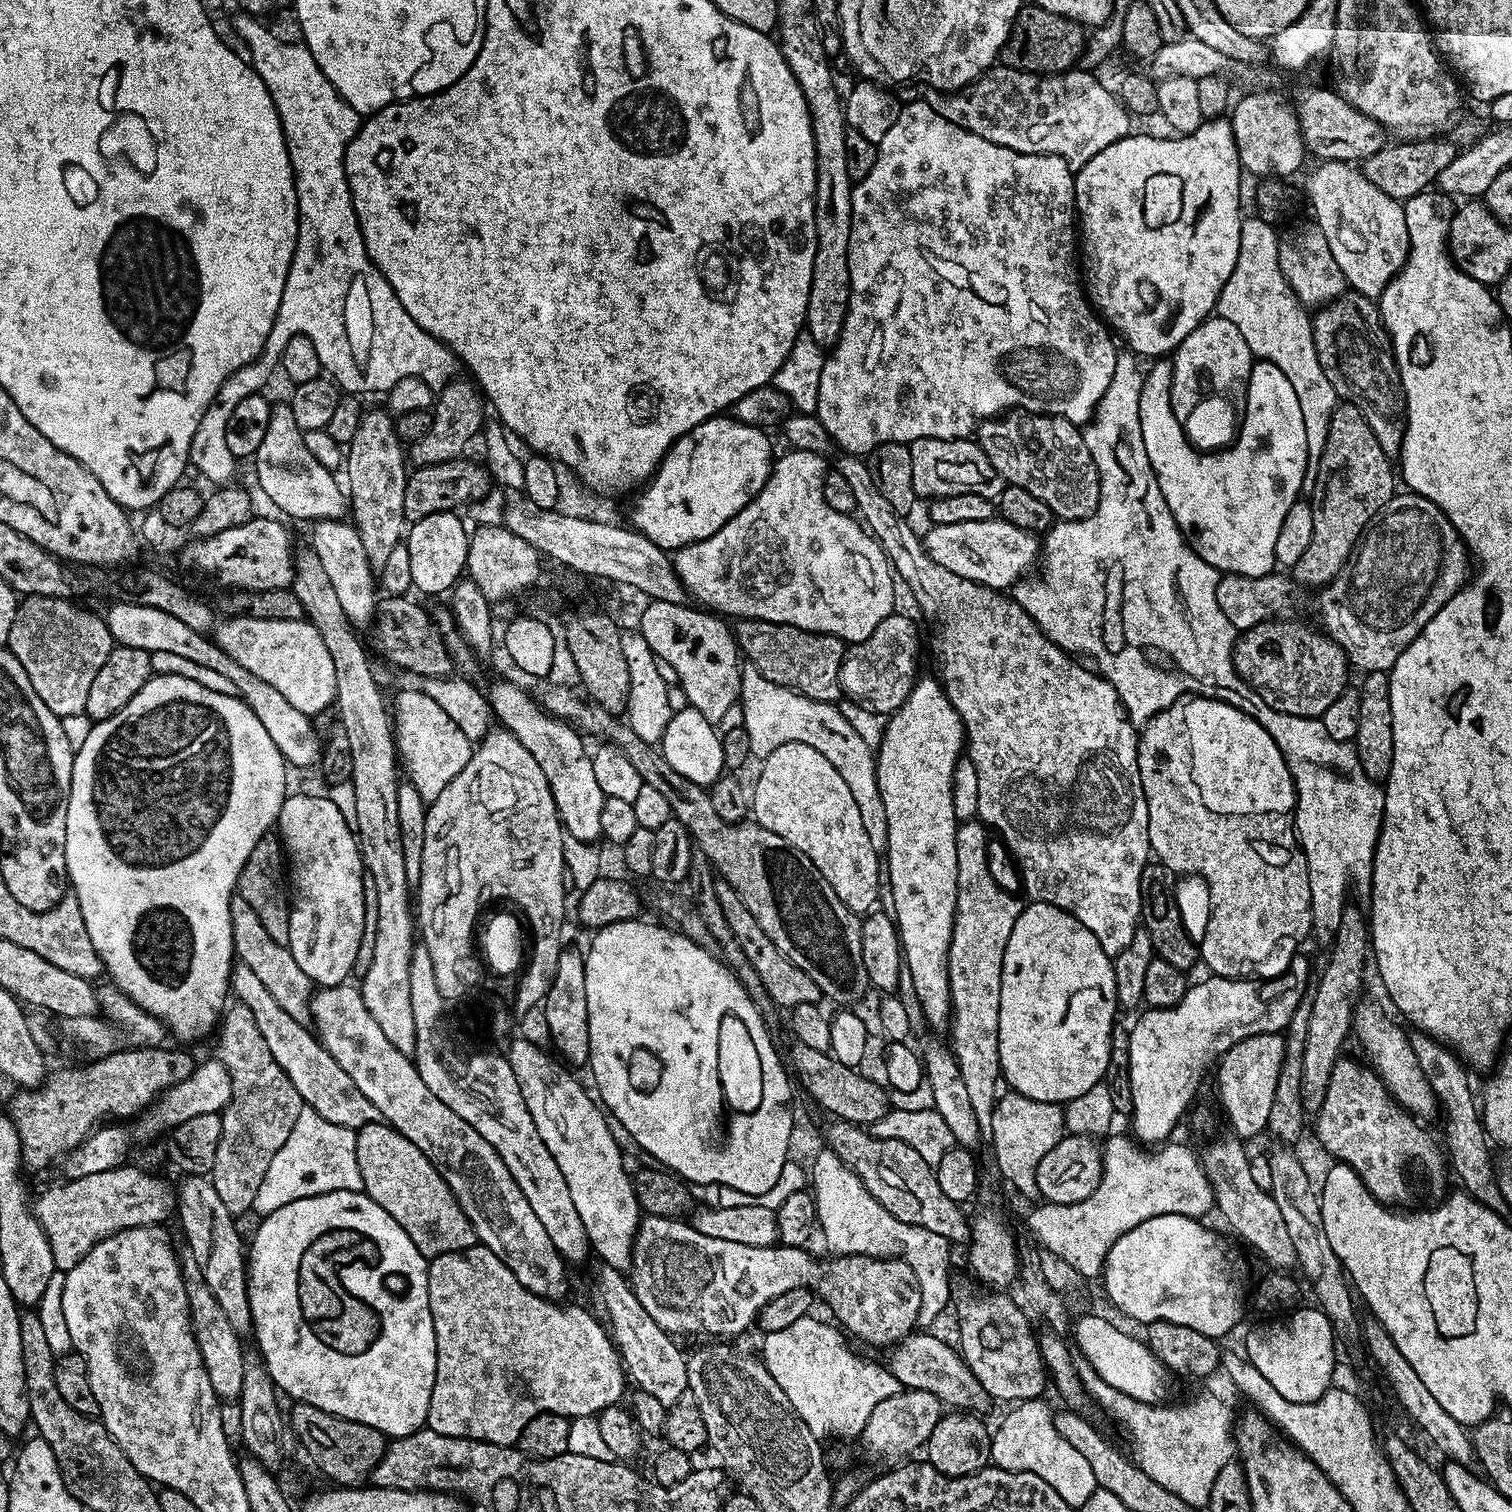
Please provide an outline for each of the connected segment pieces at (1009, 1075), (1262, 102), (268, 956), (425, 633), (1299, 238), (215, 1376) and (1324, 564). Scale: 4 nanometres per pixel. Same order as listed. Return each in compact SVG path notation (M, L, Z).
M1033 900L1025 903L1018 914L1018 922L1014 922L1014 930L1010 930L1010 942L1006 942L1006 954L1002 958L1002 990L1000 991L1000 1009L998 1010L998 1054L1000 1055L1000 1071L1002 1080L1011 1091L1022 1094L1026 1098L1034 1098L1038 1102L1050 1102L1061 1106L1078 1098L1078 1094L1086 1094L1090 1086L1101 1083L1107 1077L1110 1062L1110 1042L1112 1030L1118 1024L1118 1005L1114 990L1113 957L1102 950L1098 938L1074 918L1066 910L1053 904Z
M1252 90L1244 96L1240 101L1233 103L1230 108L1230 119L1232 129L1234 130L1234 142L1238 146L1238 158L1240 159L1240 167L1245 173L1248 172L1252 176L1260 176L1259 178L1285 178L1284 176L1292 176L1304 164L1304 156L1306 157L1306 149L1304 147L1304 139L1300 133L1300 123L1296 117L1293 105L1288 104L1284 100L1280 100L1280 96L1273 90Z
M238 894L233 895L230 902L230 926L236 947L235 959L254 970L254 975L262 982L262 986L270 990L273 998L278 998L278 1006L282 1006L282 1010L286 1010L290 1018L307 1025L314 985L309 976L302 974L302 966L294 962L294 954L288 949L288 945L279 944L274 942L274 938L270 938L270 933L263 928L258 914L254 914L254 909L246 903L246 898Z
M385 595L379 601L374 617L374 629L376 628L376 648L393 664L396 668L401 668L404 672L413 672L417 678L425 677L451 677L454 672L454 661L452 653L448 650L448 643L440 632L440 627L436 625L433 613L427 612L420 604L408 600L407 595L389 596Z
M1316 222L1292 224L1285 232L1279 233L1279 238L1278 266L1282 266L1282 274L1301 304L1316 310L1344 295L1346 283L1342 270L1334 262L1329 242L1326 242L1326 237Z
M191 1258L183 1261L182 1271L192 1333L198 1342L198 1350L202 1354L206 1374L210 1374L210 1386L214 1386L214 1394L221 1401L235 1401L242 1390L242 1378L244 1377L244 1365L246 1363L244 1348L240 1345L243 1344L242 1338L230 1326L222 1306L218 1306L218 1298L214 1298L214 1294L210 1294L210 1286L206 1286L206 1282L202 1278L202 1270L198 1270L198 1266Z
M1343 402L1337 403L1330 422L1330 430L1326 434L1324 453L1314 470L1316 485L1312 488L1312 496L1310 495L1314 514L1314 534L1310 538L1310 546L1306 546L1302 558L1298 558L1298 562L1290 570L1297 585L1323 586L1344 569L1344 563L1351 556L1352 549L1359 544L1360 536L1365 528L1384 509L1384 503L1392 499L1394 495L1392 472L1394 476L1393 461L1382 450L1382 446L1378 446L1378 438L1374 430L1370 430L1370 422L1360 413L1358 406Z

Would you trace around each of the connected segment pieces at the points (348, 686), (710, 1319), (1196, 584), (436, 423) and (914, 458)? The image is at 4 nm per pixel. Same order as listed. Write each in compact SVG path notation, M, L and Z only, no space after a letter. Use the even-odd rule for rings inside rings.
M304 546L304 549L295 553L294 559L296 561L296 576L292 579L292 592L298 598L298 602L302 602L304 612L308 623L313 624L318 630L318 634L322 634L322 642L326 642L326 650L330 653L330 659L334 661L334 682L336 683L336 698L334 701L335 711L340 711L339 727L346 730L346 738L350 741L350 750L352 752L354 761L354 770L352 771L351 782L354 788L355 813L357 815L357 824L354 829L360 841L360 856L364 860L364 870L367 876L374 878L374 887L378 889L378 934L374 938L374 962L370 962L370 971L364 975L359 981L358 987L362 998L366 1002L366 1010L370 1010L371 1017L374 1022L378 1022L379 1029L382 1034L386 1034L386 1038L390 1038L390 1042L394 1042L394 1046L409 1054L415 1053L416 1050L416 1035L414 1034L414 1006L410 1006L410 958L412 957L412 949L414 941L418 936L418 928L414 923L414 896L410 891L410 885L406 878L406 861L402 858L402 830L398 830L398 790L400 789L402 780L401 777L396 777L396 768L398 772L398 753L396 747L396 739L394 737L394 726L390 721L390 710L386 705L384 706L384 696L380 693L380 684L376 681L376 676L372 673L372 664L368 661L368 652L364 649L364 644L359 640L357 629L353 628L352 623L346 618L346 613L342 610L342 605L338 602L338 593L334 591L334 586L330 582L330 577L326 575L326 569L322 567L322 562L318 558L318 554L314 554L311 546Z
M645 1215L636 1231L636 1241L632 1244L630 1283L632 1293L638 1298L638 1302L642 1302L642 1310L646 1310L646 1314L650 1314L650 1318L654 1318L654 1322L658 1322L661 1330L669 1334L677 1334L676 1332L705 1332L708 1335L705 1337L708 1338L732 1338L728 1336L736 1336L739 1332L746 1331L751 1324L753 1327L757 1323L762 1306L766 1306L766 1302L778 1298L778 1294L786 1294L795 1288L811 1288L817 1297L824 1296L825 1302L836 1311L836 1316L840 1319L841 1324L850 1333L856 1334L860 1339L874 1346L891 1347L900 1343L905 1336L909 1335L917 1327L920 1319L922 1294L920 1293L918 1282L914 1278L914 1270L910 1270L910 1266L906 1261L898 1259L878 1260L871 1256L838 1256L829 1259L829 1261L828 1265L819 1264L808 1253L808 1250L804 1248L786 1248L783 1246L763 1248L762 1246L742 1246L738 1242L722 1242L722 1238L706 1238L706 1234L698 1234L698 1230L694 1230L691 1223L685 1222L683 1219L670 1216Z
M1124 350L1117 355L1114 362L1114 378L1110 378L1110 386L1106 386L1106 394L1102 394L1095 416L1082 428L1086 450L1090 450L1090 458L1094 458L1094 466L1100 475L1100 501L1094 514L1090 514L1085 520L1057 519L1042 540L1044 573L1041 574L1040 580L1021 578L1012 585L1010 595L1034 618L1034 622L1050 638L1050 642L1054 642L1064 652L1071 652L1077 657L1092 656L1093 662L1091 661L1091 663L1094 665L1095 671L1106 677L1114 686L1114 690L1118 690L1118 698L1124 703L1124 709L1128 712L1133 724L1142 726L1154 714L1158 714L1164 708L1169 708L1175 700L1195 694L1197 696L1211 696L1213 700L1226 702L1230 706L1242 710L1246 715L1252 716L1263 726L1266 734L1270 734L1270 738L1274 738L1278 750L1284 755L1284 761L1292 775L1292 784L1296 787L1294 823L1296 835L1300 838L1300 849L1304 852L1308 867L1310 898L1312 899L1312 926L1317 933L1319 931L1331 933L1336 921L1340 918L1340 912L1344 909L1346 903L1344 891L1347 890L1348 883L1351 880L1371 881L1372 859L1376 853L1376 843L1384 821L1384 789L1366 774L1366 770L1362 770L1362 762L1351 743L1338 742L1334 738L1330 738L1330 734L1326 734L1323 719L1295 716L1274 710L1236 673L1236 667L1232 661L1232 649L1236 646L1238 630L1226 618L1226 614L1222 614L1222 610L1218 610L1218 598L1216 597L1216 587L1220 581L1221 573L1217 572L1214 566L1210 566L1210 562L1198 558L1196 551L1184 541L1184 535L1180 533L1174 522L1174 514L1170 514L1170 506L1166 506L1166 498L1162 498L1162 490L1158 490L1158 478L1150 466L1150 458L1146 458L1146 442L1142 442L1142 422L1138 418L1138 398L1142 398L1145 373L1139 363L1141 364L1141 361L1131 351Z
M453 379L451 382L439 389L438 399L434 404L432 412L432 425L418 443L411 445L410 460L413 465L423 466L425 464L437 464L438 462L450 462L459 460L465 455L468 443L481 435L485 427L484 408L486 412L486 400L479 387L471 379Z
M918 438L908 445L910 462L914 462L914 490L917 497L935 498L948 495L962 495L971 491L995 497L997 481L984 480L993 475L990 462L975 439L947 440L946 438Z

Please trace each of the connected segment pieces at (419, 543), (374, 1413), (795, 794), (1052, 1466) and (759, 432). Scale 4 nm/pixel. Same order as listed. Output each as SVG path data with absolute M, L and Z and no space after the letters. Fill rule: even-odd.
M456 512L430 514L430 518L417 520L407 529L406 543L410 550L410 574L415 591L425 592L428 596L447 593L465 575L470 532L464 529L458 517Z
M334 1190L330 1194L318 1194L310 1198L298 1198L298 1202L290 1202L286 1206L282 1206L282 1210L274 1210L270 1215L263 1217L259 1223L260 1225L257 1226L256 1233L252 1236L252 1244L250 1240L246 1248L248 1302L250 1304L250 1314L252 1315L254 1337L256 1336L257 1342L260 1343L260 1352L264 1355L262 1357L262 1363L268 1369L268 1376L272 1379L272 1383L276 1385L277 1389L283 1395L285 1392L289 1396L289 1401L297 1404L318 1406L318 1410L326 1410L326 1414L334 1414L338 1418L346 1418L350 1422L362 1422L374 1430L378 1430L385 1438L399 1438L419 1432L428 1423L430 1394L434 1390L434 1378L436 1377L436 1339L434 1338L434 1318L430 1314L430 1294L428 1293L429 1257L420 1253L418 1246L414 1246L414 1242L410 1242L410 1234L406 1234L406 1230L402 1230L402 1226L398 1226L398 1222L394 1222L394 1218L390 1218L390 1214L386 1214L386 1210L382 1210L382 1206L378 1206L378 1202L371 1200L365 1192Z
M786 742L786 746L778 746L766 757L763 757L760 777L756 785L750 788L750 812L755 823L766 830L774 830L778 838L786 838L792 848L797 848L818 870L822 870L822 878L834 886L834 894L842 898L842 902L857 914L867 914L877 907L879 898L878 872L881 857L870 846L870 837L862 827L862 813L858 811L858 802L854 802L854 794L850 794L850 786L814 746L806 746L802 742Z
M1043 1399L1025 1400L1017 1403L1016 1408L992 1432L991 1463L1002 1470L1011 1472L1029 1472L1038 1474L1050 1486L1058 1490L1062 1502L1069 1504L1073 1510L1079 1510L1088 1498L1097 1490L1094 1473L1086 1463L1086 1458L1058 1434L1052 1421L1053 1409L1044 1405Z
M717 414L694 426L694 430L672 443L672 449L664 455L652 479L647 481L646 487L639 493L641 496L632 508L631 527L665 550L679 550L710 538L764 488L774 463L768 436L765 429L748 426L728 414Z

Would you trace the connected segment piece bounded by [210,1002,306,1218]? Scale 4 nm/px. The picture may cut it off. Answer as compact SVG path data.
M232 1002L225 1007L222 1013L222 1019L218 1024L218 1032L220 1028L220 1052L218 1058L226 1066L226 1070L230 1074L230 1082L232 1083L232 1097L230 1102L220 1113L220 1121L222 1122L222 1138L218 1142L218 1154L214 1154L214 1166L210 1173L210 1179L214 1190L218 1190L218 1198L222 1198L223 1205L226 1210L235 1218L242 1217L243 1212L251 1213L253 1211L252 1203L255 1196L258 1195L258 1186L262 1186L262 1178L266 1174L266 1170L270 1166L274 1154L278 1154L278 1150L282 1150L282 1142L286 1142L286 1138L290 1138L290 1130L294 1130L294 1122L298 1122L298 1114L306 1105L304 1099L298 1094L298 1090L294 1090L294 1082L290 1082L290 1078L286 1078L286 1070L282 1070L282 1066L278 1066L278 1062L274 1062L274 1058L270 1054L270 1049L266 1047L266 1038L262 1038L262 1030L258 1030L258 1022L254 1022L254 1014L250 1014L250 1010L242 1003Z

